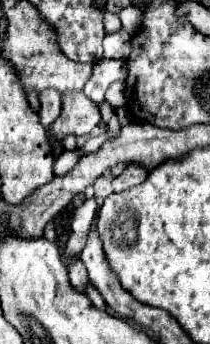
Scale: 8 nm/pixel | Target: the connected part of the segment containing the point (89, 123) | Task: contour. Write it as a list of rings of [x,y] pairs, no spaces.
[[[83,92],[75,94],[61,94],[63,108],[59,118],[51,124],[51,130],[47,132],[51,146],[55,142],[61,142],[65,136],[83,136],[89,134],[101,120],[97,104],[93,104]]]

